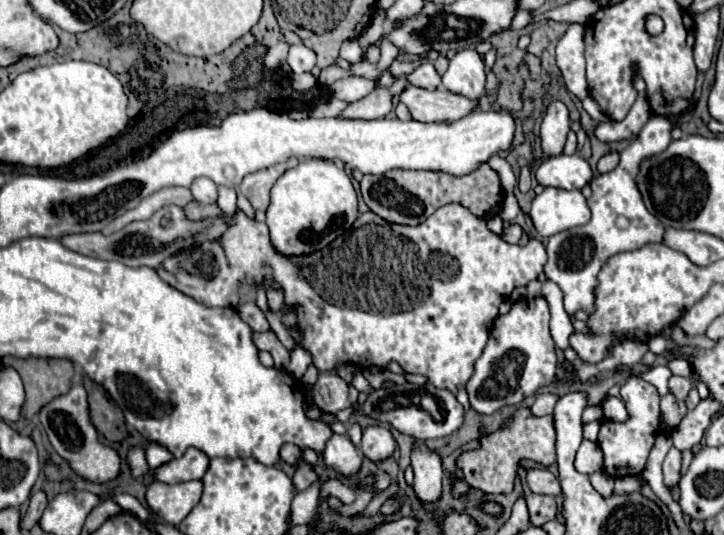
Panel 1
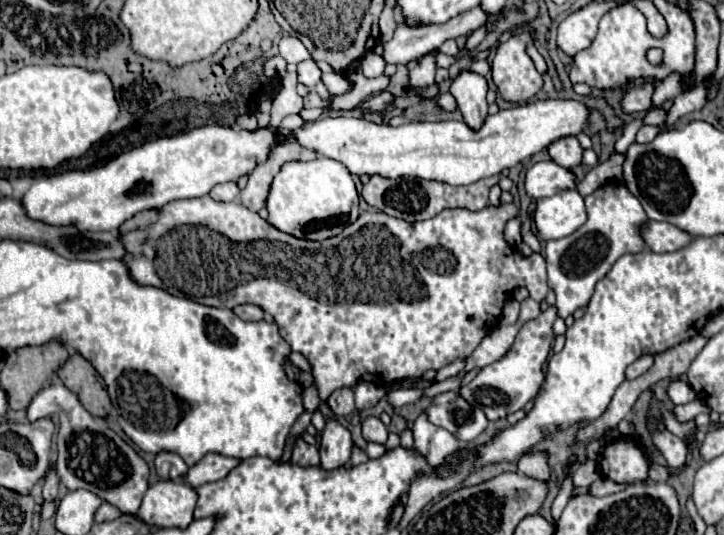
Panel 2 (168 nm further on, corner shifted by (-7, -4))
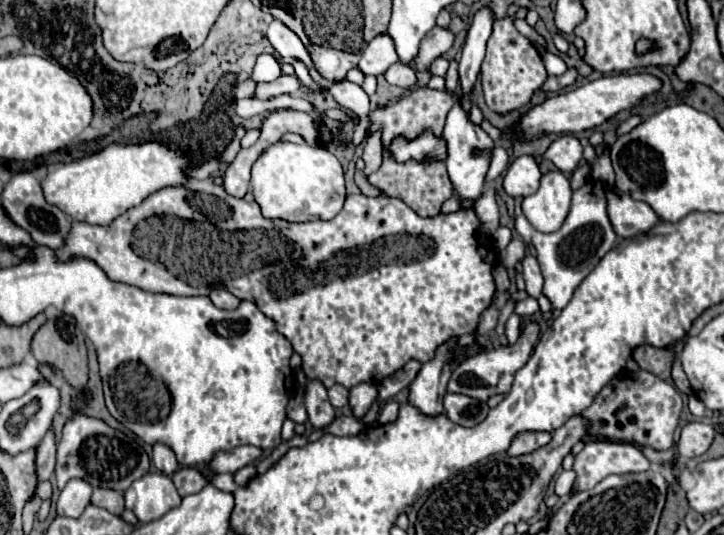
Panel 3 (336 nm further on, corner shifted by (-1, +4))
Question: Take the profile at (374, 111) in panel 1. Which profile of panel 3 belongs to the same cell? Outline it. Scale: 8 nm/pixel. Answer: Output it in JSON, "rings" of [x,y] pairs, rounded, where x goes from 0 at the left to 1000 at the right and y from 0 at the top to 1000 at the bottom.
{"rings":[[[601,49],[581,79],[579,90],[579,105],[573,108],[573,127],[576,131],[590,131],[593,120],[606,108],[609,101],[615,101],[628,79],[628,64],[623,60],[623,52],[609,52]]]}

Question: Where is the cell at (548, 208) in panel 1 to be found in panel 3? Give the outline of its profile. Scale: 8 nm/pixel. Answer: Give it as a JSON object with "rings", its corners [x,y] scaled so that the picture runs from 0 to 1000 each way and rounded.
{"rings":[[[775,318],[747,329],[744,355],[722,370],[722,400],[744,434],[775,426],[789,385],[789,348]]]}

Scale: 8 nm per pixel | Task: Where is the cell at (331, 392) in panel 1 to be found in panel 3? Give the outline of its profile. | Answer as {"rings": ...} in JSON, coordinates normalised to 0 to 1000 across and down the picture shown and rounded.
{"rings":[[[463,718],[454,725],[454,751],[463,759],[463,763],[474,763],[482,748],[482,729],[474,725],[471,718]]]}

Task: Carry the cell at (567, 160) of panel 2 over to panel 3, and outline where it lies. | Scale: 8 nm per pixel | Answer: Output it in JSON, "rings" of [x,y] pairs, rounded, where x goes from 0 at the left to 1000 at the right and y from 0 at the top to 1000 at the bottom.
{"rings":[[[780,250],[758,273],[758,280],[753,284],[750,295],[761,299],[775,321],[789,321],[797,314],[800,299],[805,295],[805,273],[800,269],[800,262],[794,254]]]}

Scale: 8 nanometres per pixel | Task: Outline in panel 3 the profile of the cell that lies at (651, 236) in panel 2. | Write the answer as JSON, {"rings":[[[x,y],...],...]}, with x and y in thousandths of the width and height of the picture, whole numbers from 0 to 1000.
{"rings":[[[841,348],[836,366],[838,366],[841,411],[847,419],[847,430],[858,445],[894,434],[910,411],[910,404],[896,389],[896,381],[863,366],[863,359],[852,355],[849,348]]]}

